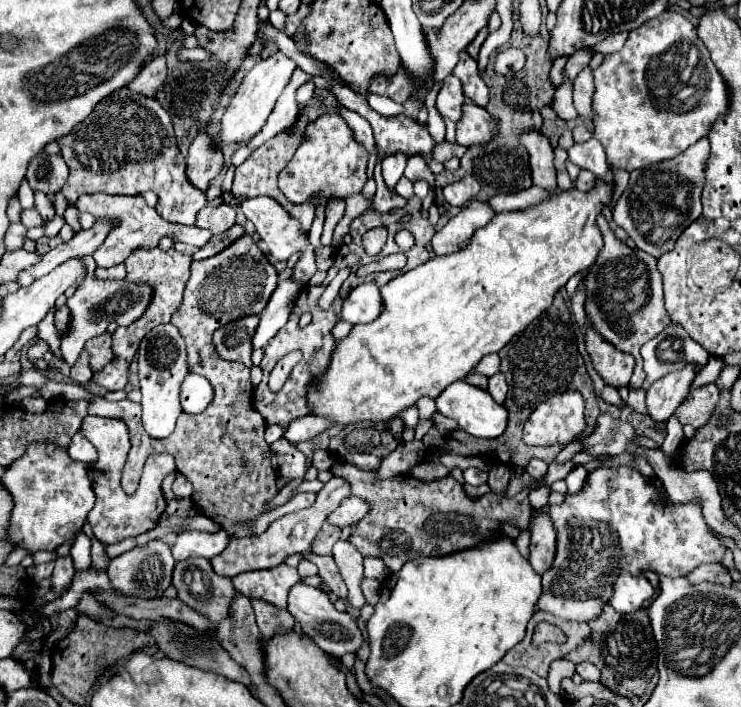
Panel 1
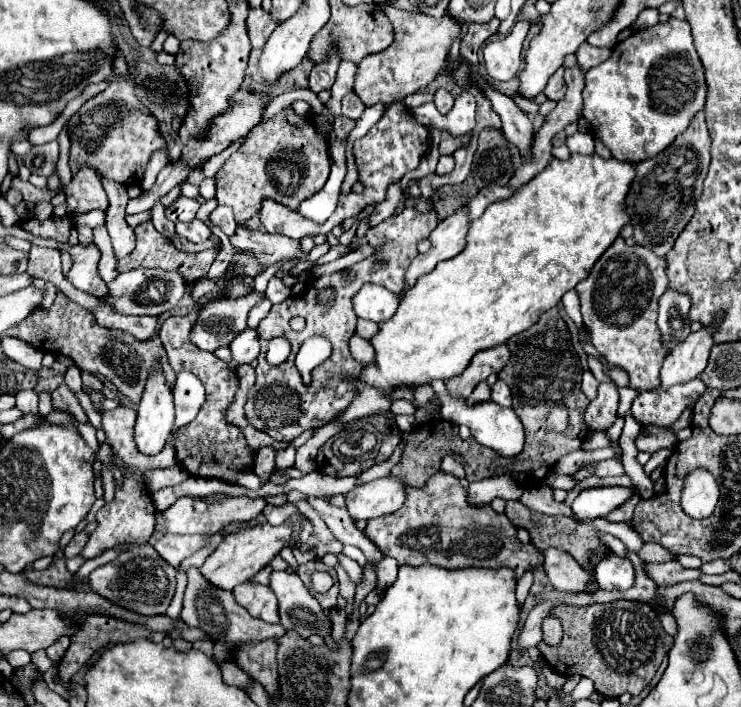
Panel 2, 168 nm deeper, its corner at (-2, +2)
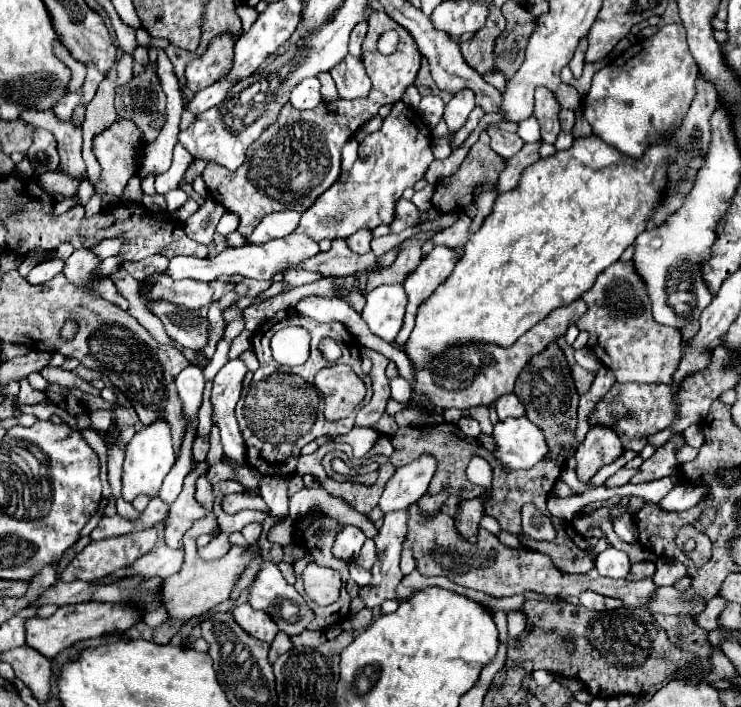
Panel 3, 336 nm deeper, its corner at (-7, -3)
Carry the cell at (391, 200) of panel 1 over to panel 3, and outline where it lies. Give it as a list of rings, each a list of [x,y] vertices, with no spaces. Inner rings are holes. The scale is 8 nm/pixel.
[[[346,239],[334,241],[332,249],[328,253],[318,253],[316,257],[310,257],[304,261],[304,265],[296,265],[296,269],[306,269],[306,271],[318,271],[324,277],[330,275],[350,275],[358,271],[366,271],[376,267],[376,255],[356,255],[350,251]]]

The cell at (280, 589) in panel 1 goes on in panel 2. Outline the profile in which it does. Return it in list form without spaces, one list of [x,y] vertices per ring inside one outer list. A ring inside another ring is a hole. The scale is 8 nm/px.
[[[245,582],[233,590],[233,596],[235,596],[235,602],[243,606],[253,618],[259,618],[269,624],[279,622],[277,600],[275,600],[275,594],[267,586]]]

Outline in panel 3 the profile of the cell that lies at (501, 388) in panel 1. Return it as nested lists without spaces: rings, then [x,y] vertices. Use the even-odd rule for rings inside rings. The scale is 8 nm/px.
[[[506,393],[504,397],[500,397],[496,401],[496,411],[500,421],[508,419],[508,417],[522,417],[524,415],[524,405],[520,403],[520,399],[514,393]]]

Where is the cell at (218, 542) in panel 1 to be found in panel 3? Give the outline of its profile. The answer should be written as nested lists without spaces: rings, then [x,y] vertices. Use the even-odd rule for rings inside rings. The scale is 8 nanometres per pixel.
[[[168,545],[156,547],[150,553],[146,553],[144,557],[140,557],[138,561],[132,563],[132,567],[128,569],[120,569],[112,575],[108,575],[110,581],[116,581],[120,577],[128,577],[128,575],[144,575],[144,577],[170,577],[174,573],[180,571],[180,565],[184,563],[184,549],[170,549]]]

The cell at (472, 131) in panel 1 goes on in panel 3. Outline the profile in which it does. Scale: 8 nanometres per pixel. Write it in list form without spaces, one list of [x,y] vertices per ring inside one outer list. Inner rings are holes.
[[[464,89],[464,91],[456,93],[444,111],[444,121],[448,123],[450,131],[458,131],[466,123],[468,115],[472,113],[474,107],[476,105],[474,105],[474,93],[472,91]]]

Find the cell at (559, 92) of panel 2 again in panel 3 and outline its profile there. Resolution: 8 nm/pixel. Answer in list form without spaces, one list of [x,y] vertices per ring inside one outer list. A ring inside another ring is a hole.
[[[538,87],[534,97],[536,97],[534,115],[540,121],[544,143],[554,145],[554,141],[556,141],[556,137],[560,133],[560,117],[558,115],[560,115],[562,105],[558,105],[556,95],[550,89],[546,89],[546,87]]]

